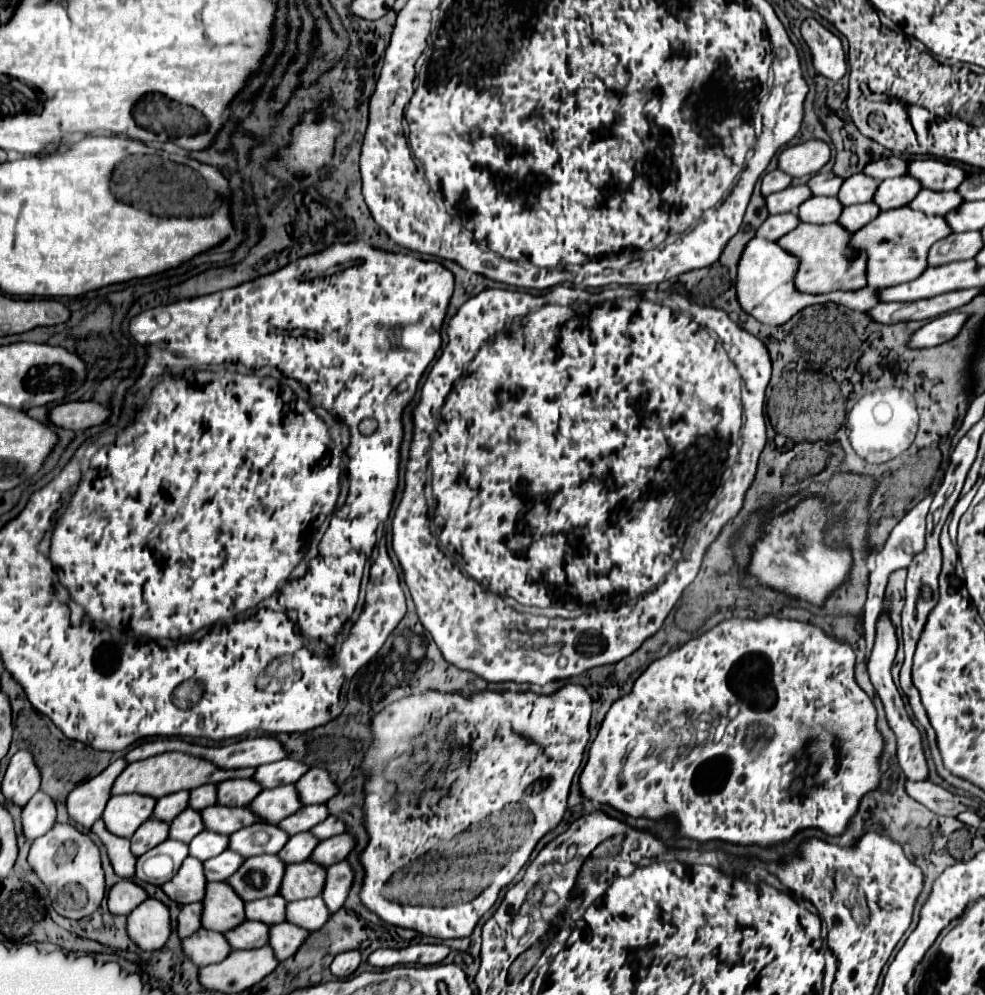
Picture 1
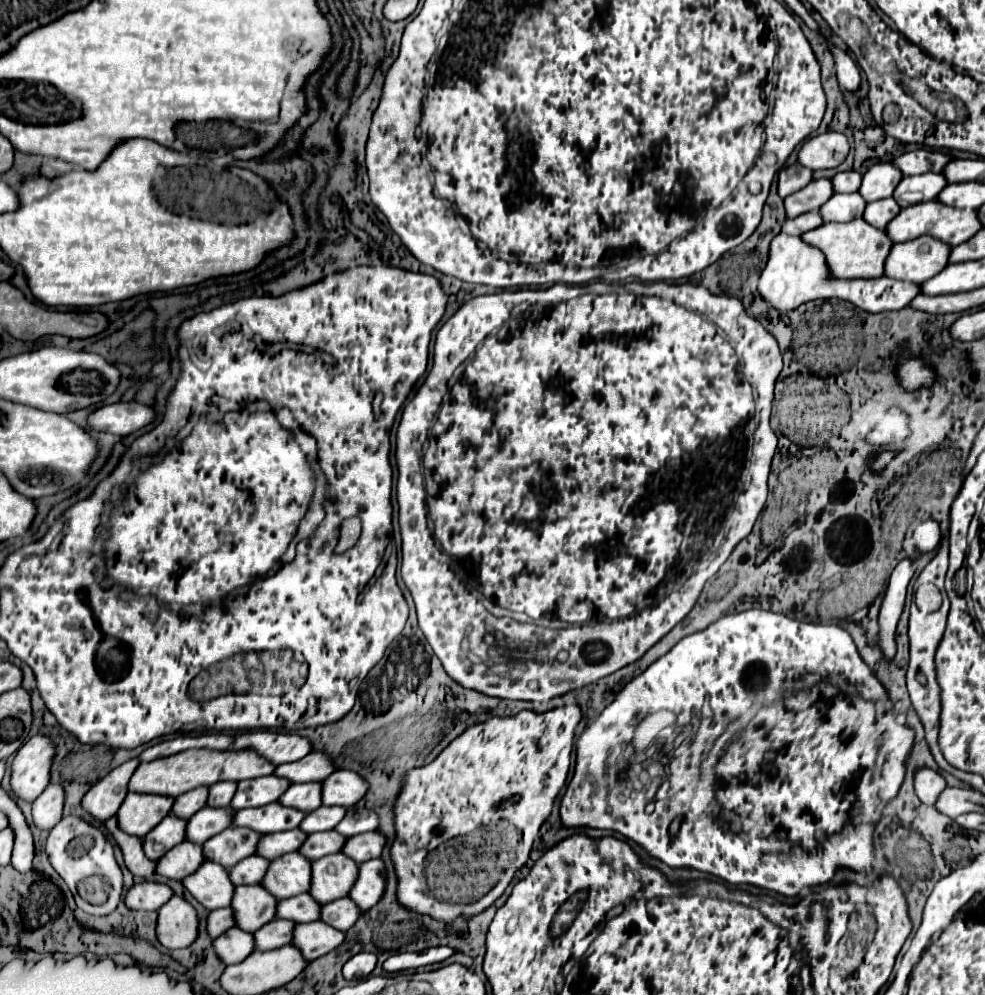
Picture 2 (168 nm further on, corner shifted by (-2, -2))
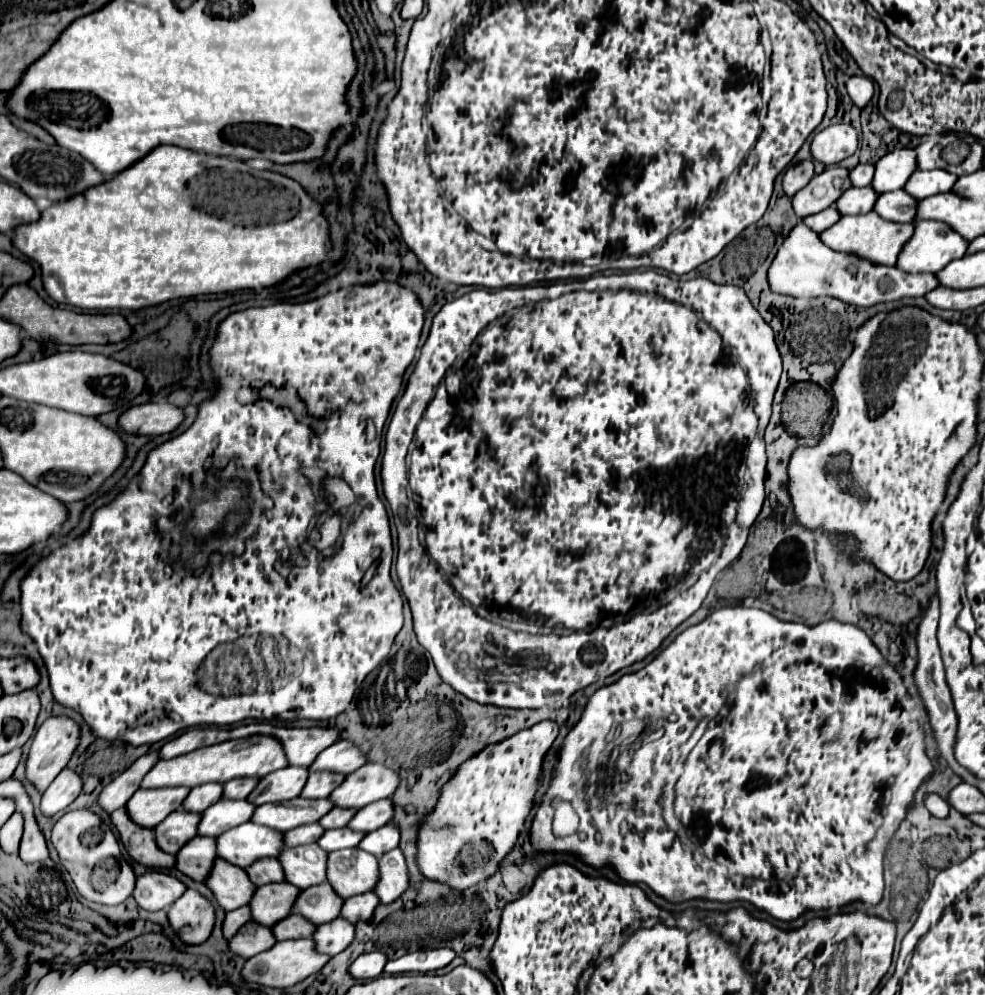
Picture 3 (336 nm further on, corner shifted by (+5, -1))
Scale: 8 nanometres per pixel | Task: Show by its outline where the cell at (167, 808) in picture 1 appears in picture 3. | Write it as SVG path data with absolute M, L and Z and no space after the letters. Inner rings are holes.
M207 783L191 789L189 797L183 801L183 809L191 813L203 813L209 805L221 799L221 789L223 789L223 783Z

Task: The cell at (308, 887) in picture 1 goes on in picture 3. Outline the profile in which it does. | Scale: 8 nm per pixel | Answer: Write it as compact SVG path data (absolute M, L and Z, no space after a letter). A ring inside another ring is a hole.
M341 849L329 853L327 879L339 897L353 897L373 891L377 883L377 857L361 849Z

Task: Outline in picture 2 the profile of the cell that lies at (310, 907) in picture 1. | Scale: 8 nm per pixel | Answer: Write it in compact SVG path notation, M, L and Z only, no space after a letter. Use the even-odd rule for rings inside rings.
M340 898L320 908L320 920L342 932L346 932L358 920L358 916L360 916L360 910L350 898Z

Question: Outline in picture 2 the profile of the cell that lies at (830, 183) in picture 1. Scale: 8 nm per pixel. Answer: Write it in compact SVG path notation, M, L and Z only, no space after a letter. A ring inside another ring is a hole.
M850 170L850 172L838 172L830 178L834 192L856 192L860 186L862 174Z

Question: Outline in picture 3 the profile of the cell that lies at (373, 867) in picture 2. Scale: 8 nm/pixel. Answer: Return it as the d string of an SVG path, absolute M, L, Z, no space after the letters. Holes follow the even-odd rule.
M393 849L379 859L379 883L375 885L375 893L381 903L393 903L399 899L409 887L409 871L405 863L405 855L401 849Z

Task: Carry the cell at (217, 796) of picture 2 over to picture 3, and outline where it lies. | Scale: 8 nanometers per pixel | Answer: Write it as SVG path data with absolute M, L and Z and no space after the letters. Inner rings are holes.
M259 777L255 779L231 779L225 783L225 799L247 799L253 789L259 785Z

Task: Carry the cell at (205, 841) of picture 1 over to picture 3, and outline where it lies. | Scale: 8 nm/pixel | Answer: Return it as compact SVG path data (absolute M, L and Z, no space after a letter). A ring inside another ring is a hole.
M243 823L239 827L229 829L227 833L223 833L221 837L217 837L217 855L237 867L249 867L253 865L253 861L261 859L261 857L279 857L279 853L285 849L283 843L283 833L277 829L269 829L257 823Z

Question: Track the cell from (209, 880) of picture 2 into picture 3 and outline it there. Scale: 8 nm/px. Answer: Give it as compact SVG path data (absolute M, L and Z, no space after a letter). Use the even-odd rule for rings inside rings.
M223 859L215 861L215 867L205 883L215 893L219 905L225 911L233 911L237 907L247 905L253 899L253 893L257 889L253 881L249 881L245 869L237 865L229 865Z

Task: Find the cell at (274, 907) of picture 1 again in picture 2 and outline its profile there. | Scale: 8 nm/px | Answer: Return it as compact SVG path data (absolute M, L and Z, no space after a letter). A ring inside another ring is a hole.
M298 894L276 904L276 918L292 922L314 922L320 916L320 904L310 894Z

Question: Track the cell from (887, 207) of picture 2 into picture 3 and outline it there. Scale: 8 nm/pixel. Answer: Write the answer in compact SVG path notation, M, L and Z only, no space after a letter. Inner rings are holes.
M891 191L891 193L883 193L877 203L875 203L875 211L887 219L887 221L895 221L895 223L911 223L915 221L915 213L917 213L917 201L915 197L911 197L907 191Z

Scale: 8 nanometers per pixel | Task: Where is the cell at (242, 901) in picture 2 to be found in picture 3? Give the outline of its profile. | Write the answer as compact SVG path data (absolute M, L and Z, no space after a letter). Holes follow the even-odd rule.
M287 881L257 887L249 903L253 911L253 921L271 927L277 921L285 919L287 915L291 915L291 907L293 907L293 901L297 899L297 893L301 893L301 889L297 889L295 885L289 885Z

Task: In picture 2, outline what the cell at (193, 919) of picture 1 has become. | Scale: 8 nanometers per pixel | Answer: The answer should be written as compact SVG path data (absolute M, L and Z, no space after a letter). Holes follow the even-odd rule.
M218 908L218 910L212 910L206 918L206 930L208 930L208 936L214 940L218 938L220 934L224 934L228 928L234 926L234 918L232 918L232 910L230 908Z

